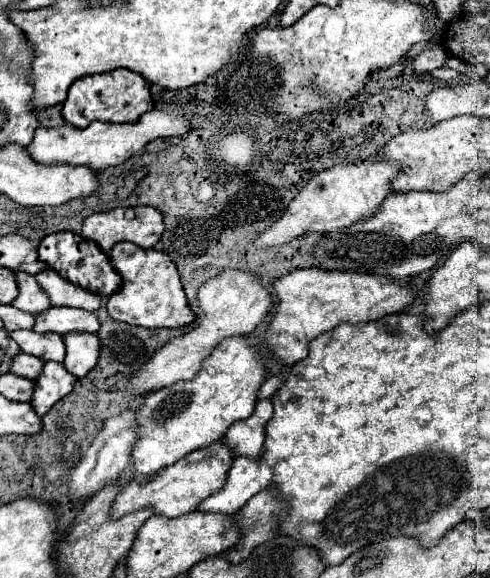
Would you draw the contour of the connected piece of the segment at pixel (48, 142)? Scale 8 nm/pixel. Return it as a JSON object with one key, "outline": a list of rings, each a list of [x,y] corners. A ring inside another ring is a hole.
{"outline":[[[151,109],[139,117],[135,123],[101,123],[93,121],[85,129],[77,129],[71,125],[55,127],[55,129],[45,129],[39,127],[35,131],[35,137],[29,145],[31,157],[35,161],[41,161],[45,165],[55,165],[55,163],[73,163],[73,165],[85,165],[93,171],[107,169],[107,167],[117,167],[129,157],[133,157],[137,151],[141,151],[149,141],[157,137],[173,137],[173,135],[187,135],[193,129],[193,119],[183,117],[183,115],[171,115],[159,109]]]}

